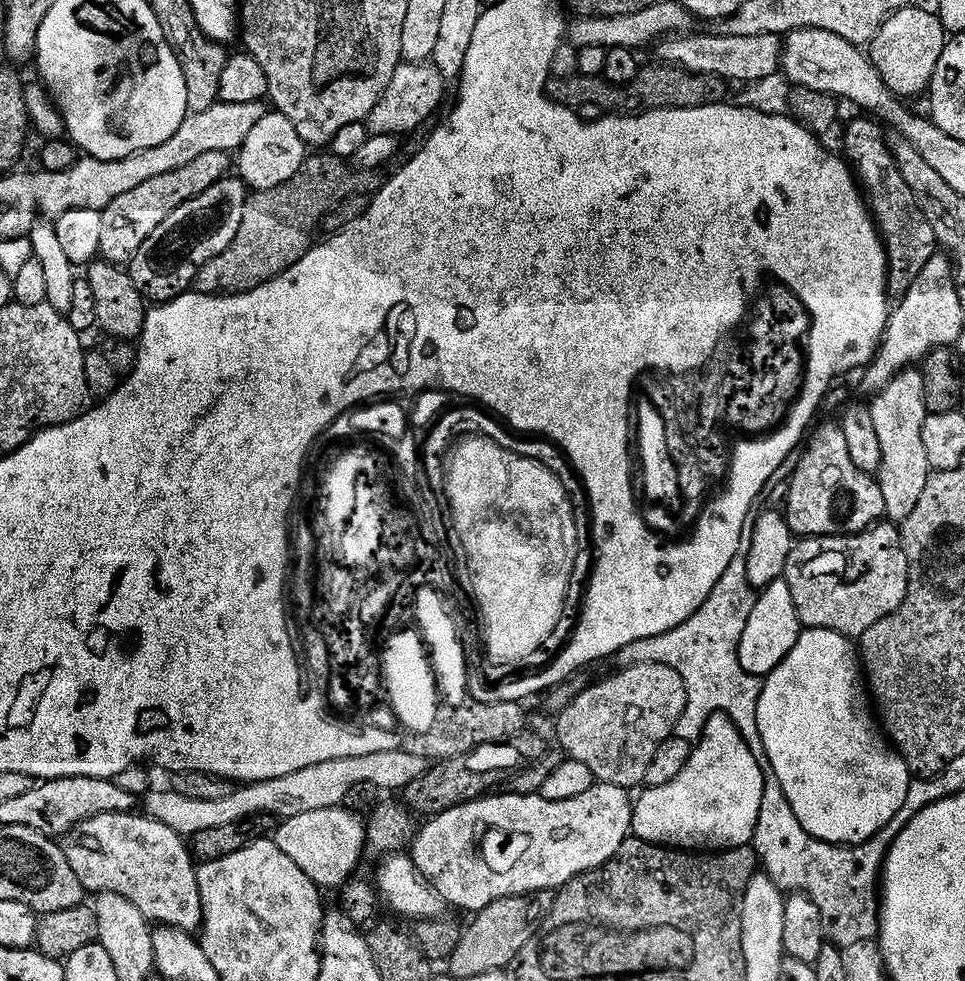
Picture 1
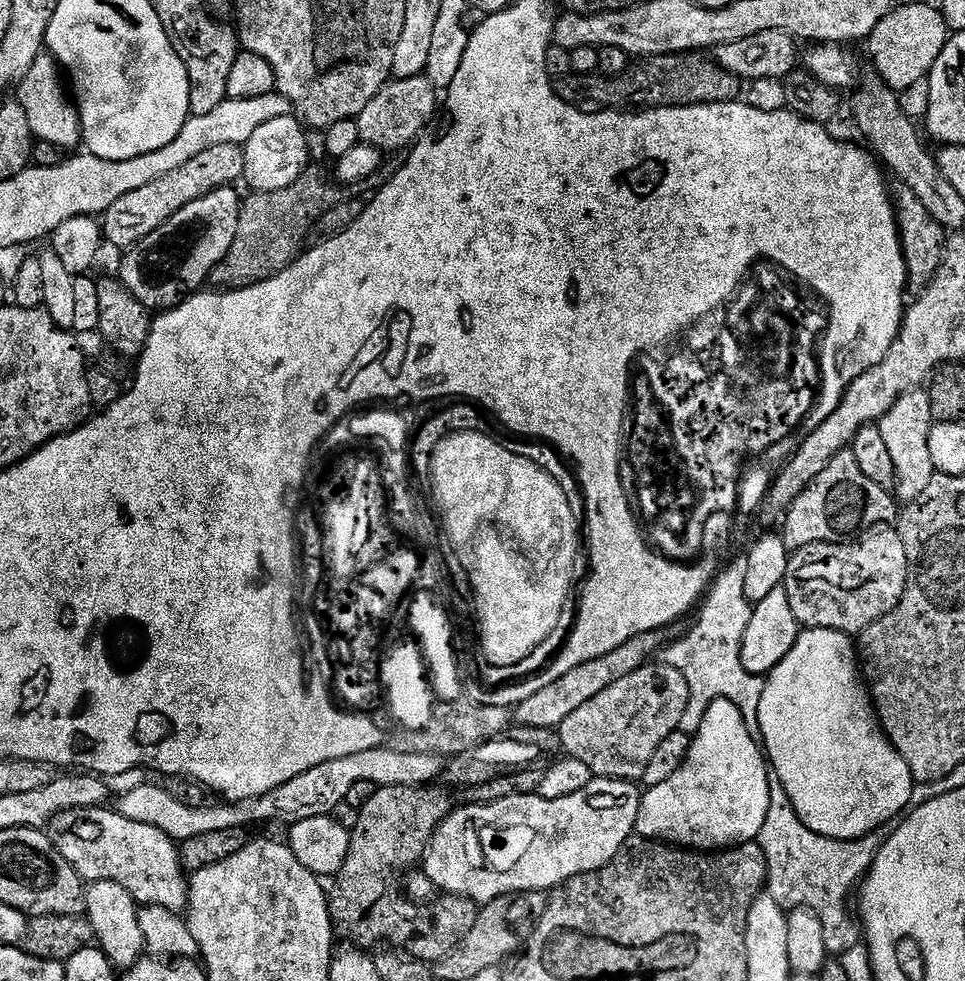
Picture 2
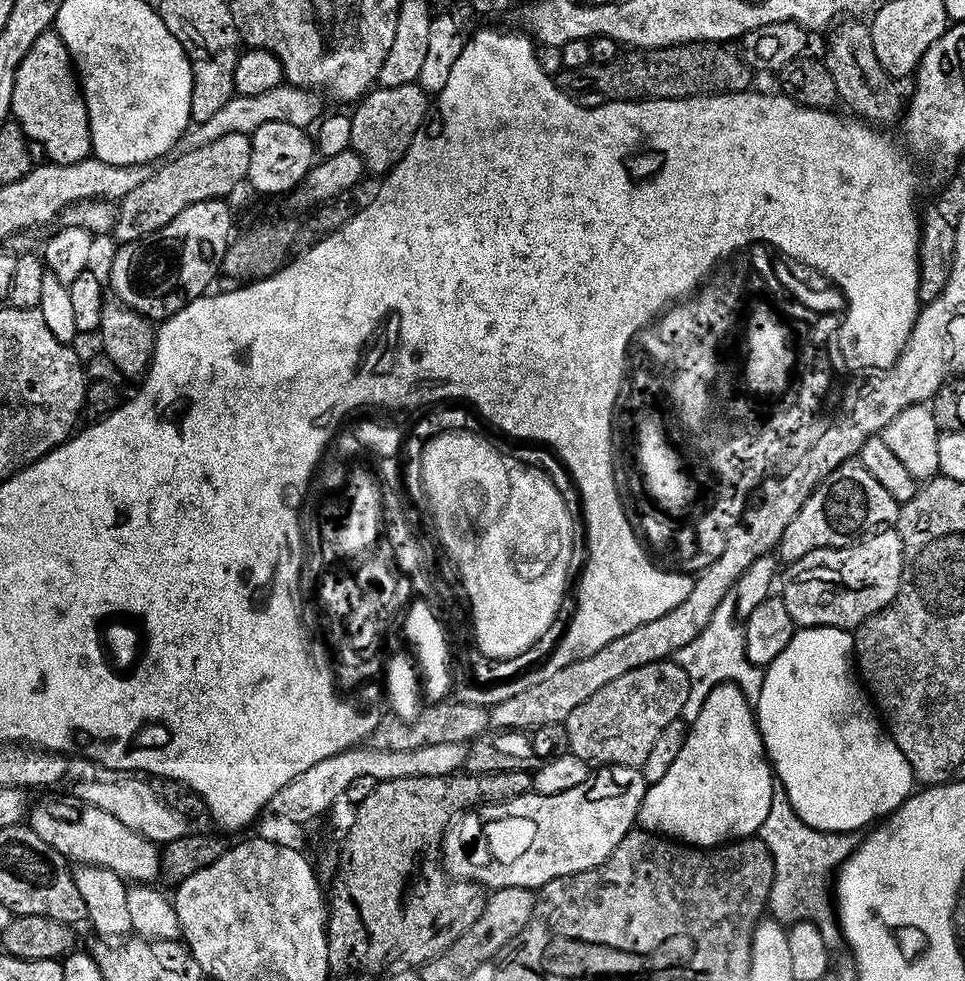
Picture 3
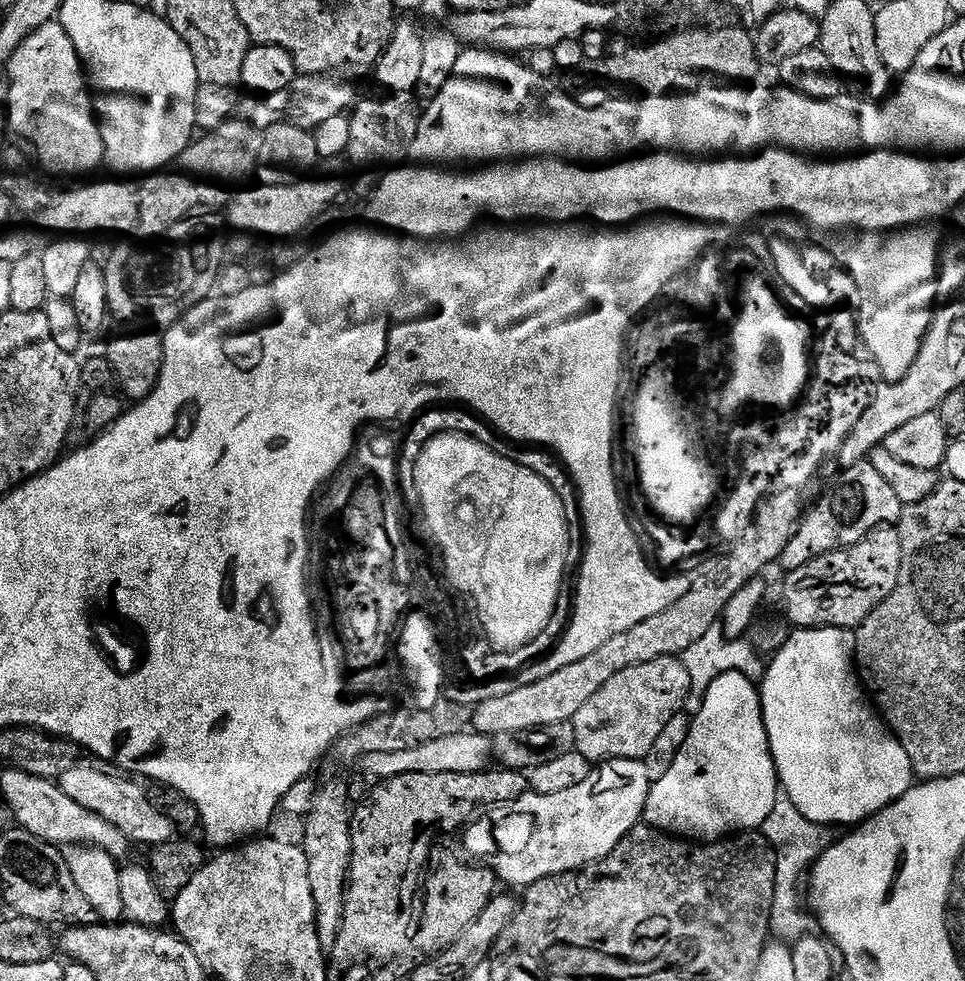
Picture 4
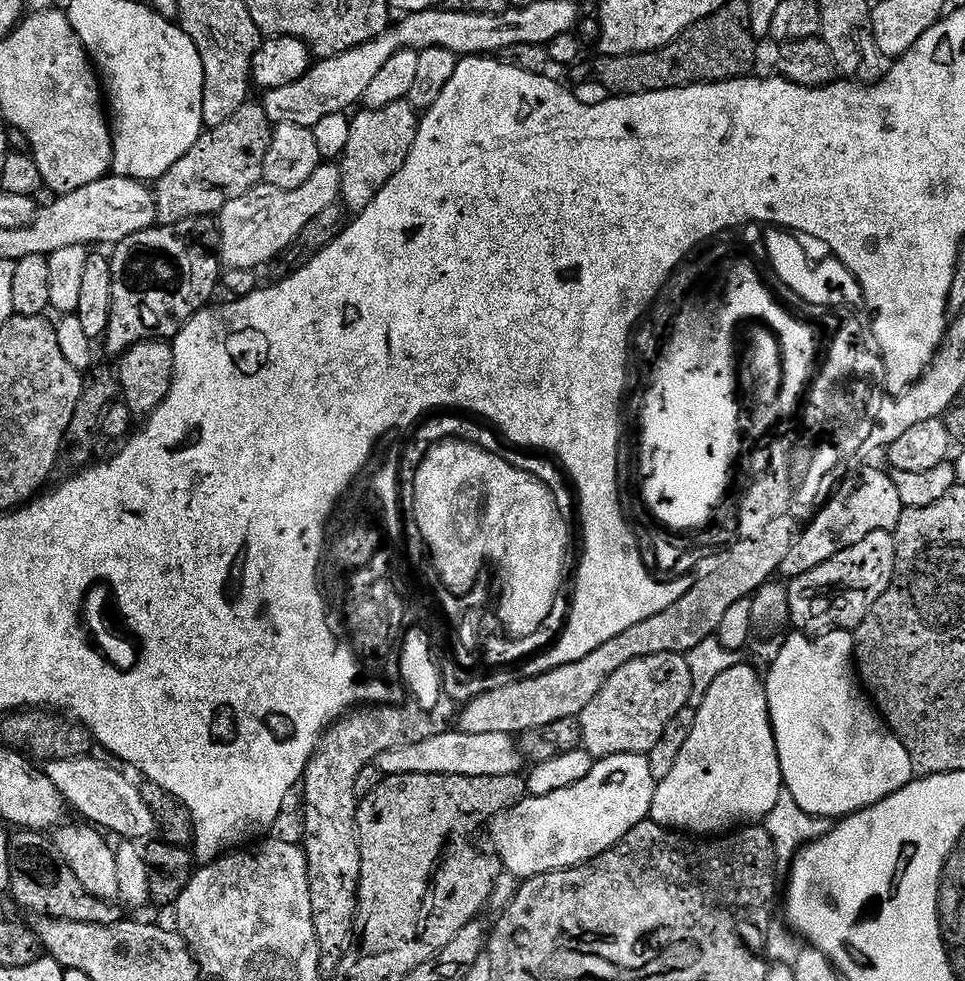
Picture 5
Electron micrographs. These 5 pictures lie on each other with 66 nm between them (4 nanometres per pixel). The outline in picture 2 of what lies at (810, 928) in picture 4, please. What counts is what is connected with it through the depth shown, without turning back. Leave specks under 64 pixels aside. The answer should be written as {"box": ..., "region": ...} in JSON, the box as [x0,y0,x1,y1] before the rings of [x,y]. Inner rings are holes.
{"box":[758,774,885,945],"region":[[[772,774],[769,775],[768,781],[770,782],[770,810],[766,810],[766,822],[762,822],[762,830],[758,837],[760,849],[766,854],[768,867],[766,895],[774,898],[774,902],[778,902],[778,906],[782,906],[785,910],[793,908],[814,910],[814,914],[822,918],[822,930],[828,945],[861,943],[862,925],[853,913],[852,916],[848,913],[848,899],[851,896],[853,899],[854,890],[859,889],[864,877],[868,875],[878,850],[884,845],[885,833],[877,830],[857,840],[835,840],[829,836],[819,836],[817,832],[810,830],[800,821],[780,779]]]}

